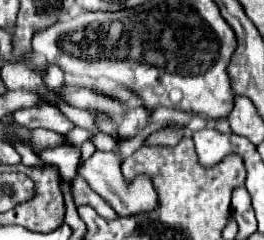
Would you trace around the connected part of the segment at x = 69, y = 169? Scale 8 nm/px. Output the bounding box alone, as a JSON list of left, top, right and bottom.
[39,146,79,182]

